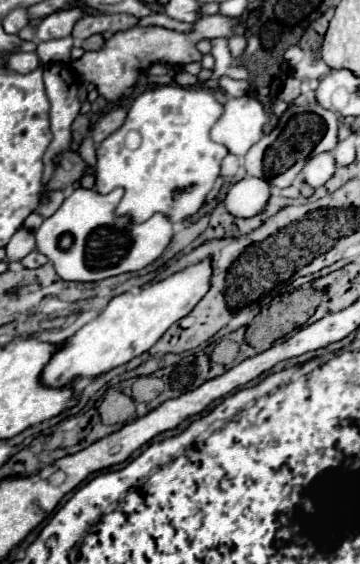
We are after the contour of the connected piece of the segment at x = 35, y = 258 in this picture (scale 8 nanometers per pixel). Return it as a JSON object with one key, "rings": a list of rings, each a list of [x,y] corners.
{"rings":[[[34,249],[32,253],[28,253],[28,255],[22,259],[22,265],[24,265],[24,267],[30,267],[30,269],[36,269],[36,267],[40,267],[40,265],[44,265],[44,263],[48,263],[48,257],[44,257],[38,249]]]}

